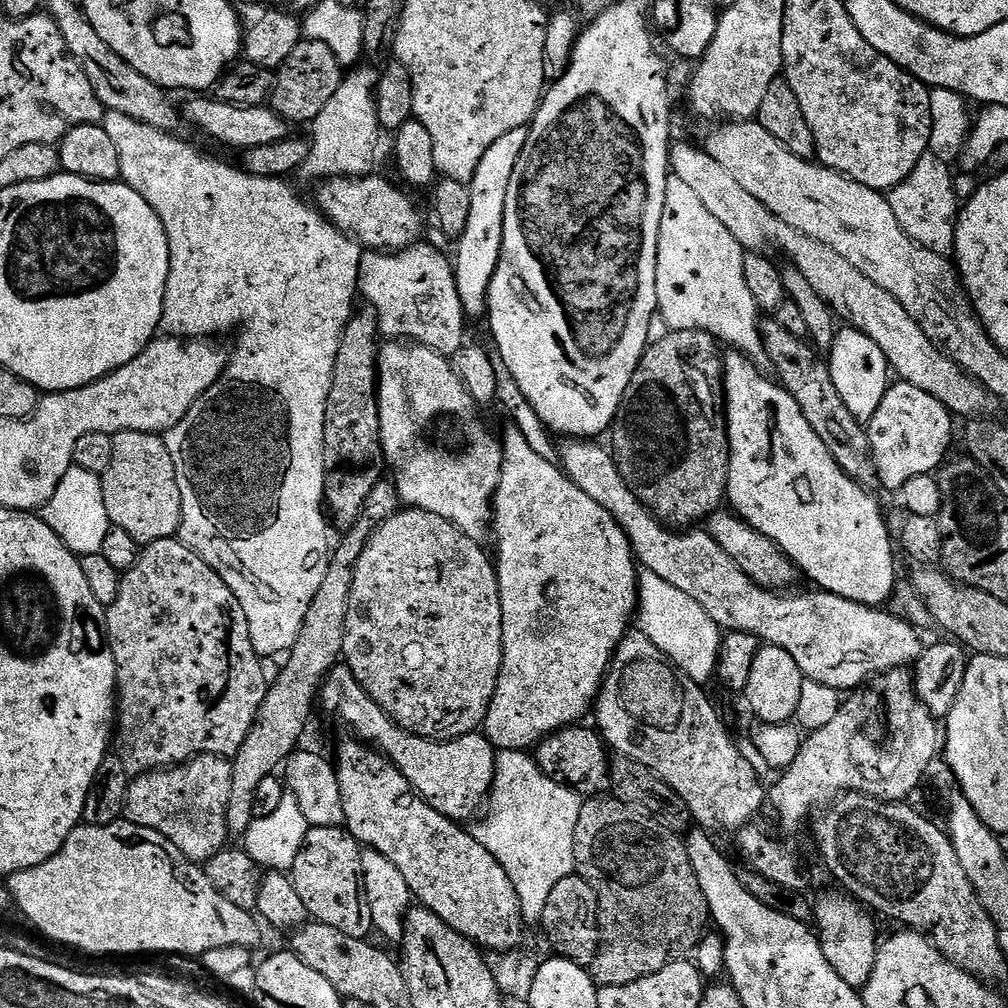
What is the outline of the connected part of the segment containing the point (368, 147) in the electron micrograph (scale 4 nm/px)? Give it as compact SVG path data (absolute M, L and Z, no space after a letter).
M360 67L345 71L343 82L338 90L334 90L334 98L326 102L322 114L312 121L308 161L303 166L305 173L319 178L354 177L367 176L375 169L372 167L376 164L376 147L382 137L374 95L378 72L377 69Z

